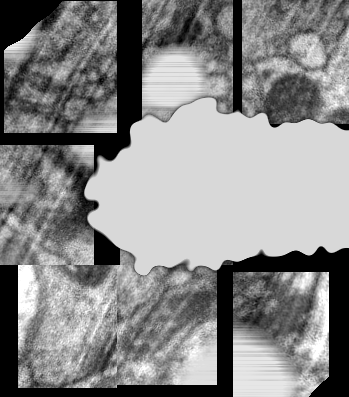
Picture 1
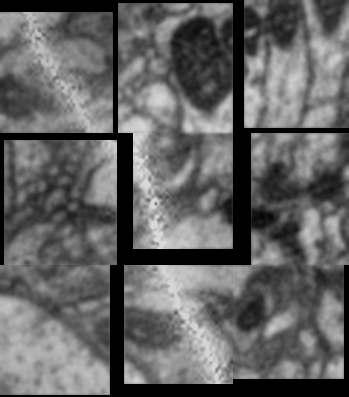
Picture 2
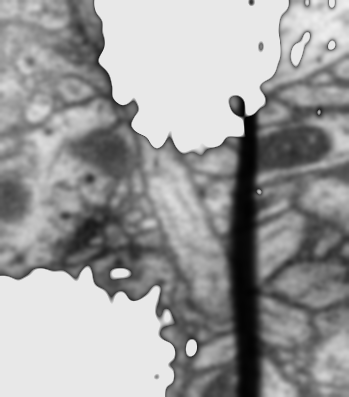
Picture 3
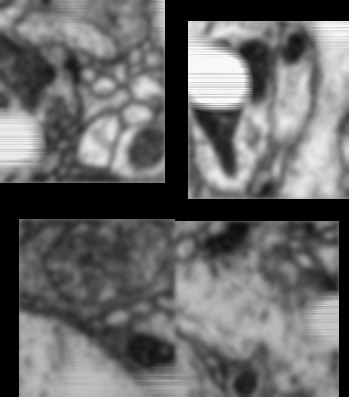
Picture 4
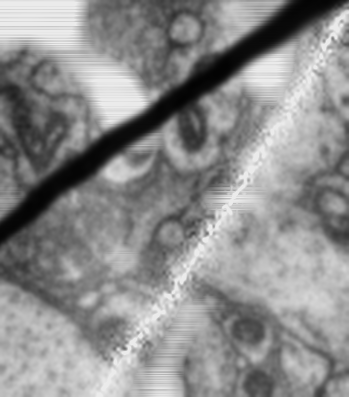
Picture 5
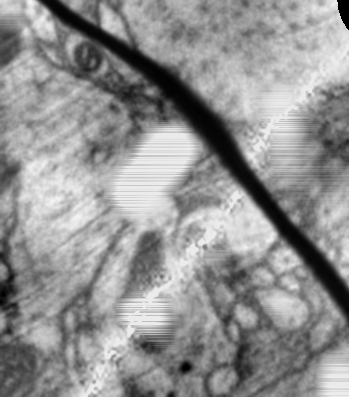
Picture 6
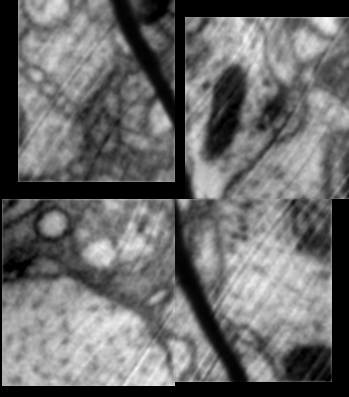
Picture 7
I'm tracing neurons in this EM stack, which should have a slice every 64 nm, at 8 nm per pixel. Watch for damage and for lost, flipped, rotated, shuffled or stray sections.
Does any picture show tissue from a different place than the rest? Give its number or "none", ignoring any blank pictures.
3

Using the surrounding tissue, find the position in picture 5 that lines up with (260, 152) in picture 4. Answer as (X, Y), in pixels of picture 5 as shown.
(229, 118)

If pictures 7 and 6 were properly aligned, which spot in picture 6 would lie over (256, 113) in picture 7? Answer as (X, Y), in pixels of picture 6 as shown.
(104, 329)

